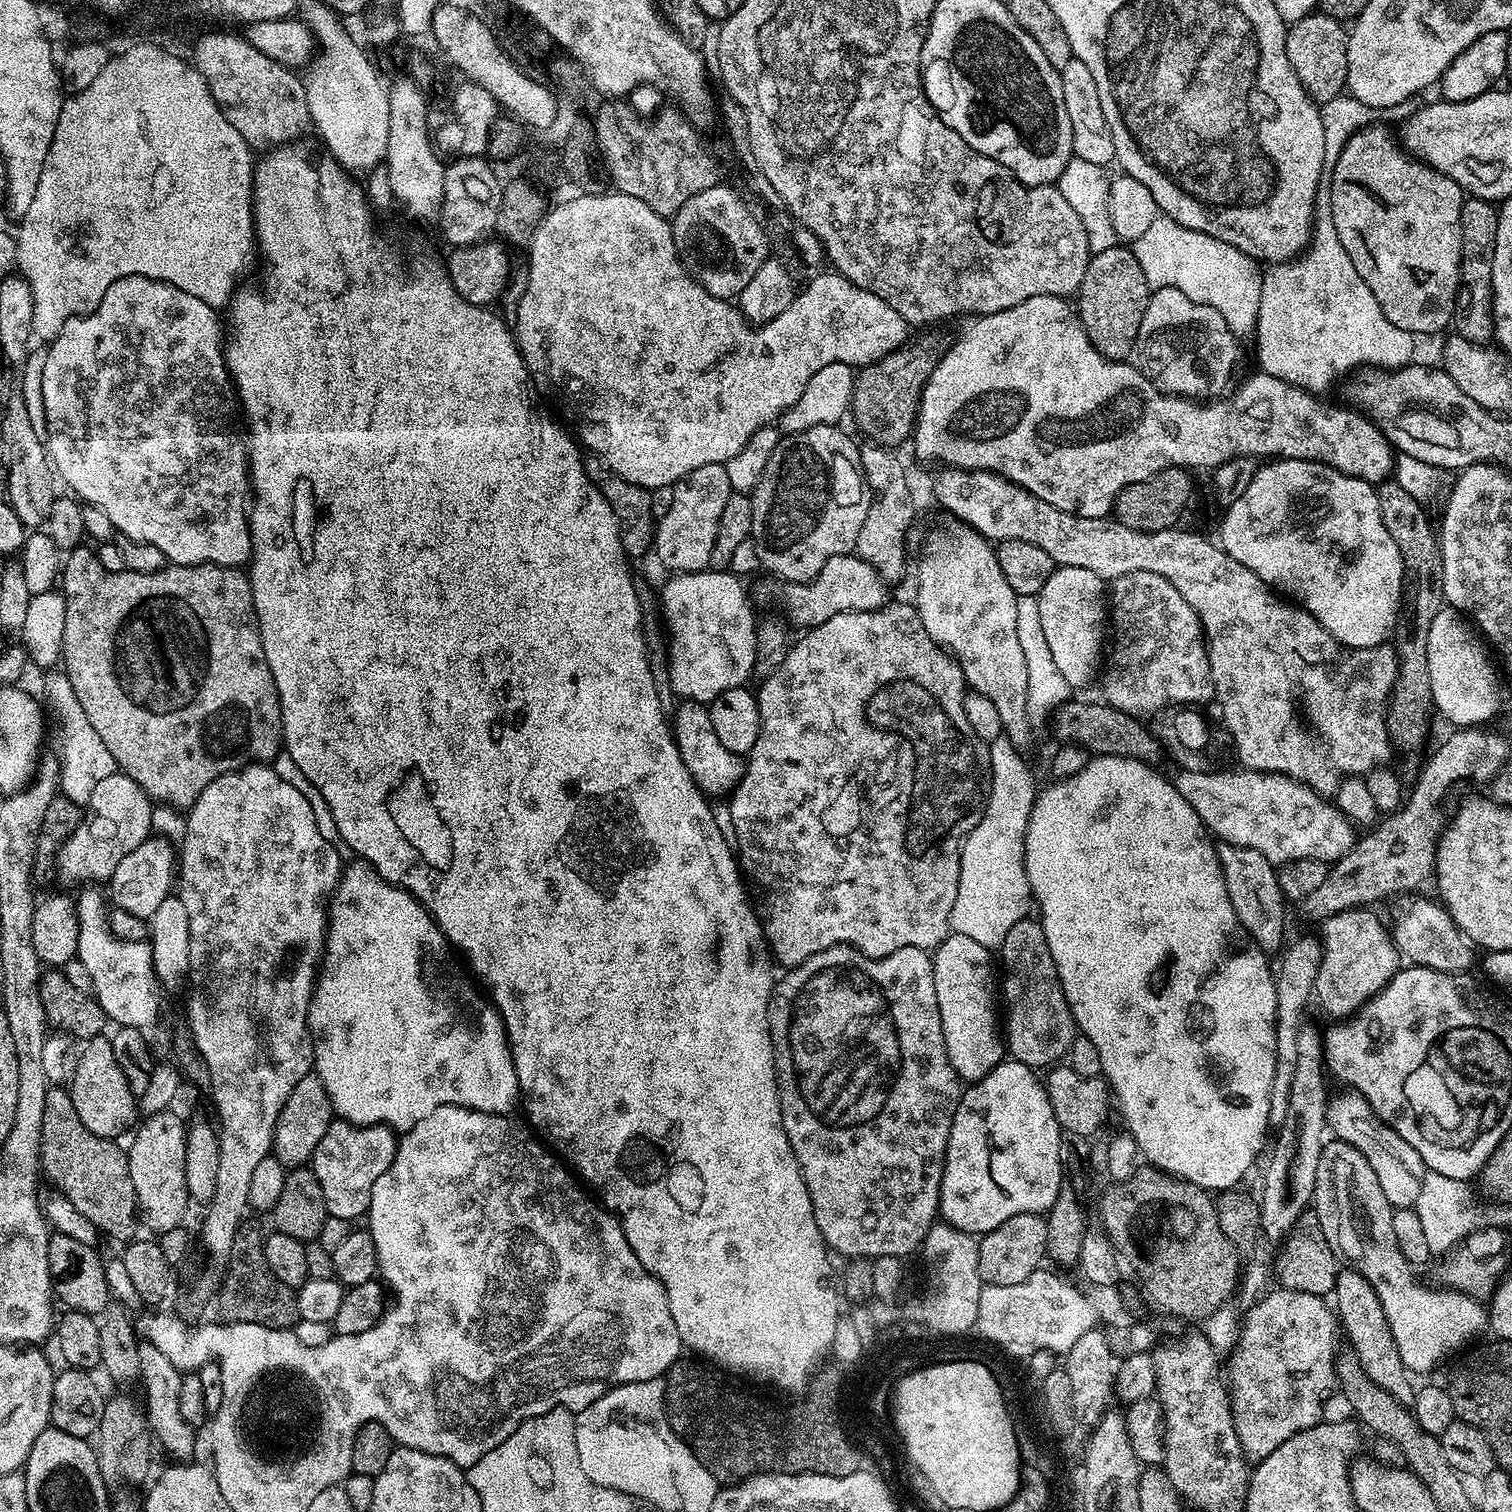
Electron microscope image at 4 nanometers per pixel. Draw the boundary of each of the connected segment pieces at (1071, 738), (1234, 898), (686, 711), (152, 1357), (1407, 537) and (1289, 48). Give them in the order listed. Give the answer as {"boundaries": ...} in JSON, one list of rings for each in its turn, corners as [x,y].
{"boundaries":[[[[1072,700],[1069,704],[1061,703],[1051,713],[1052,728],[1056,731],[1058,741],[1065,745],[1084,748],[1089,754],[1097,756],[1129,756],[1132,760],[1155,761],[1155,756],[1162,752],[1159,744],[1146,729],[1142,728],[1133,717],[1127,716],[1117,708],[1109,708],[1107,703],[1083,704]]],[[[1221,843],[1217,847],[1216,857],[1219,858],[1222,866],[1226,894],[1230,894],[1230,906],[1234,906],[1234,914],[1238,918],[1241,929],[1261,952],[1273,954],[1272,952],[1278,951],[1279,953],[1280,935],[1284,932],[1286,897],[1276,878],[1277,869],[1266,858],[1266,854],[1258,854],[1258,850],[1250,850],[1237,844]]],[[[699,700],[680,702],[676,708],[676,718],[674,716],[671,719],[670,726],[676,737],[678,750],[682,754],[682,762],[686,770],[690,770],[701,792],[731,793],[744,772],[745,761],[737,753],[726,750],[726,746],[722,746],[722,742],[718,739],[718,734],[714,734],[714,722],[709,705]]],[[[148,1341],[139,1343],[139,1354],[141,1366],[139,1377],[141,1383],[144,1382],[142,1410],[146,1415],[151,1435],[166,1451],[173,1452],[177,1461],[191,1461],[193,1459],[192,1451],[196,1448],[197,1433],[188,1425],[186,1418],[182,1418],[179,1399],[182,1398],[183,1373],[180,1373],[173,1363]]],[[[1389,478],[1376,488],[1378,506],[1382,514],[1382,522],[1390,538],[1394,538],[1394,546],[1398,548],[1401,566],[1404,574],[1414,574],[1416,580],[1416,604],[1412,610],[1412,624],[1402,626],[1402,632],[1418,632],[1429,630],[1434,614],[1438,614],[1442,607],[1442,589],[1440,583],[1444,577],[1444,567],[1440,561],[1440,542],[1434,526],[1428,522],[1424,514],[1425,505],[1415,500],[1395,479]]],[[[1311,12],[1285,31],[1286,54],[1295,76],[1302,82],[1303,88],[1317,105],[1323,106],[1343,93],[1347,72],[1347,33],[1341,21],[1319,12]]]]}

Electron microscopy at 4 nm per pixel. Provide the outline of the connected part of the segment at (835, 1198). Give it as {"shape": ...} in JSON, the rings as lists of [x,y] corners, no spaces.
{"shape":[[[840,944],[836,948],[827,948],[802,962],[797,968],[787,969],[784,977],[775,981],[772,990],[772,1001],[768,1007],[768,1021],[770,1022],[770,1034],[772,1035],[772,1049],[774,1050],[774,1062],[776,1063],[776,1086],[780,1095],[780,1114],[782,1126],[786,1130],[786,1138],[794,1150],[794,1158],[800,1164],[800,1173],[806,1182],[806,1190],[810,1194],[810,1202],[814,1206],[814,1218],[818,1222],[818,1230],[822,1234],[825,1244],[833,1253],[847,1258],[867,1258],[873,1261],[879,1256],[897,1256],[907,1258],[912,1251],[919,1249],[924,1243],[926,1234],[931,1230],[933,1224],[937,1223],[940,1210],[940,1187],[942,1186],[942,1174],[944,1173],[944,1159],[946,1158],[946,1146],[949,1144],[952,1119],[956,1113],[956,1106],[962,1095],[962,1084],[954,1069],[950,1066],[950,1058],[946,1054],[946,1042],[942,1034],[942,1018],[938,1010],[938,994],[934,994],[934,970],[932,969],[931,955],[923,948],[906,946],[902,950],[894,950],[889,956],[864,956],[857,948],[850,948],[846,944]]]}

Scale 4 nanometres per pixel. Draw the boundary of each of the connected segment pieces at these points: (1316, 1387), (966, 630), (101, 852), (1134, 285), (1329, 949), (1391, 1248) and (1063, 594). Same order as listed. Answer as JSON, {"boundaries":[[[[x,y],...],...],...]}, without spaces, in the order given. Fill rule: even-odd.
{"boundaries":[[[[1279,1286],[1273,1287],[1271,1290],[1265,1291],[1259,1297],[1260,1300],[1248,1312],[1248,1317],[1243,1317],[1240,1330],[1236,1338],[1236,1347],[1232,1349],[1228,1360],[1228,1384],[1232,1387],[1232,1396],[1230,1392],[1230,1411],[1232,1413],[1232,1421],[1236,1427],[1236,1433],[1240,1439],[1240,1445],[1244,1451],[1245,1457],[1249,1461],[1259,1462],[1266,1459],[1267,1456],[1278,1446],[1282,1446],[1282,1442],[1286,1442],[1286,1438],[1294,1438],[1294,1434],[1298,1434],[1307,1428],[1313,1428],[1315,1424],[1321,1423],[1324,1412],[1324,1403],[1335,1393],[1338,1388],[1336,1379],[1336,1358],[1338,1355],[1338,1347],[1336,1348],[1336,1332],[1338,1336],[1338,1320],[1334,1315],[1333,1309],[1330,1307],[1329,1301],[1323,1296],[1315,1296],[1314,1294],[1302,1294],[1298,1290],[1290,1290]]],[[[952,523],[954,524],[948,524],[945,528],[934,529],[924,548],[920,569],[916,572],[916,615],[926,634],[930,634],[930,638],[959,664],[967,687],[994,704],[998,710],[998,718],[1002,718],[1003,735],[1007,740],[1024,750],[1032,740],[1032,728],[1028,725],[1030,713],[1026,658],[1022,655],[1022,646],[1018,642],[1018,597],[1014,590],[1010,590],[1006,578],[1002,578],[993,545],[963,523]]],[[[119,770],[110,774],[110,778],[102,778],[102,782],[98,782],[98,786],[94,786],[94,794],[90,796],[83,809],[83,820],[77,829],[70,834],[57,854],[56,866],[59,879],[64,879],[68,884],[74,883],[75,880],[88,880],[84,882],[107,881],[114,874],[114,866],[118,866],[118,862],[122,862],[122,858],[126,858],[126,854],[130,854],[130,850],[142,846],[142,842],[149,839],[152,832],[151,812],[153,807],[152,797],[145,792],[138,782],[134,782],[134,778],[124,775]]],[[[1131,247],[1102,250],[1089,259],[1078,293],[1078,319],[1090,342],[1106,359],[1124,362],[1134,352],[1138,326],[1142,326],[1142,314],[1146,314],[1149,295],[1146,275]]],[[[1367,907],[1347,908],[1333,916],[1327,916],[1322,921],[1322,951],[1320,954],[1320,969],[1316,974],[1315,999],[1332,1015],[1332,1018],[1347,1018],[1360,1005],[1367,1002],[1371,996],[1382,992],[1386,985],[1392,982],[1402,964],[1402,957],[1393,944],[1389,931],[1380,925],[1378,917]]],[[[1332,1138],[1329,1141],[1329,1144],[1327,1141],[1321,1147],[1316,1167],[1316,1184],[1312,1188],[1312,1204],[1318,1222],[1322,1222],[1322,1234],[1326,1234],[1326,1242],[1332,1253],[1351,1271],[1362,1274],[1362,1278],[1366,1278],[1377,1295],[1392,1335],[1392,1348],[1400,1359],[1401,1366],[1412,1372],[1428,1372],[1435,1364],[1442,1363],[1451,1352],[1458,1351],[1463,1344],[1473,1343],[1471,1340],[1486,1328],[1485,1309],[1483,1312],[1480,1309],[1481,1301],[1466,1292],[1458,1292],[1447,1286],[1427,1288],[1416,1281],[1413,1265],[1408,1263],[1395,1242],[1394,1225],[1391,1221],[1394,1209],[1378,1182],[1378,1174],[1374,1174],[1370,1162],[1357,1148],[1344,1140]]],[[[1058,566],[1047,579],[1037,600],[1042,634],[1049,643],[1056,672],[1062,675],[1067,687],[1082,688],[1088,685],[1095,674],[1097,677],[1104,656],[1106,588],[1103,580],[1092,570]]]]}

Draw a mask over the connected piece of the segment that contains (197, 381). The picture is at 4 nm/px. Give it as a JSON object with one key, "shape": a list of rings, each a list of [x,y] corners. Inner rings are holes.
{"shape":[[[127,276],[114,282],[94,311],[87,316],[71,316],[47,345],[44,369],[40,372],[40,404],[44,407],[42,428],[55,475],[61,481],[64,479],[85,505],[102,510],[117,533],[122,532],[123,537],[135,540],[137,544],[158,546],[165,561],[172,564],[217,564],[223,568],[243,569],[252,558],[248,442],[242,427],[238,393],[226,363],[226,340],[220,337],[220,320],[216,316],[219,316],[217,309],[202,302],[202,298],[194,298],[194,294],[186,294],[186,290],[178,290],[166,282],[145,276]]]}

